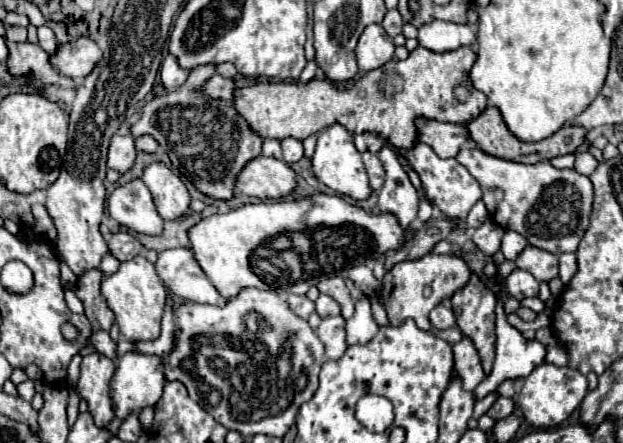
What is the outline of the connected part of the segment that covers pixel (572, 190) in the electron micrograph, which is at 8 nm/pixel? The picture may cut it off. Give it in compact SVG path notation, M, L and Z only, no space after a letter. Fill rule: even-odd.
M472 141L462 147L456 159L482 185L482 201L500 227L518 231L530 245L550 253L574 253L578 249L578 243L590 225L592 211L592 183L586 175L576 173L574 169L556 169L550 161L526 165L494 157ZM496 191L502 193L500 199L496 199Z

